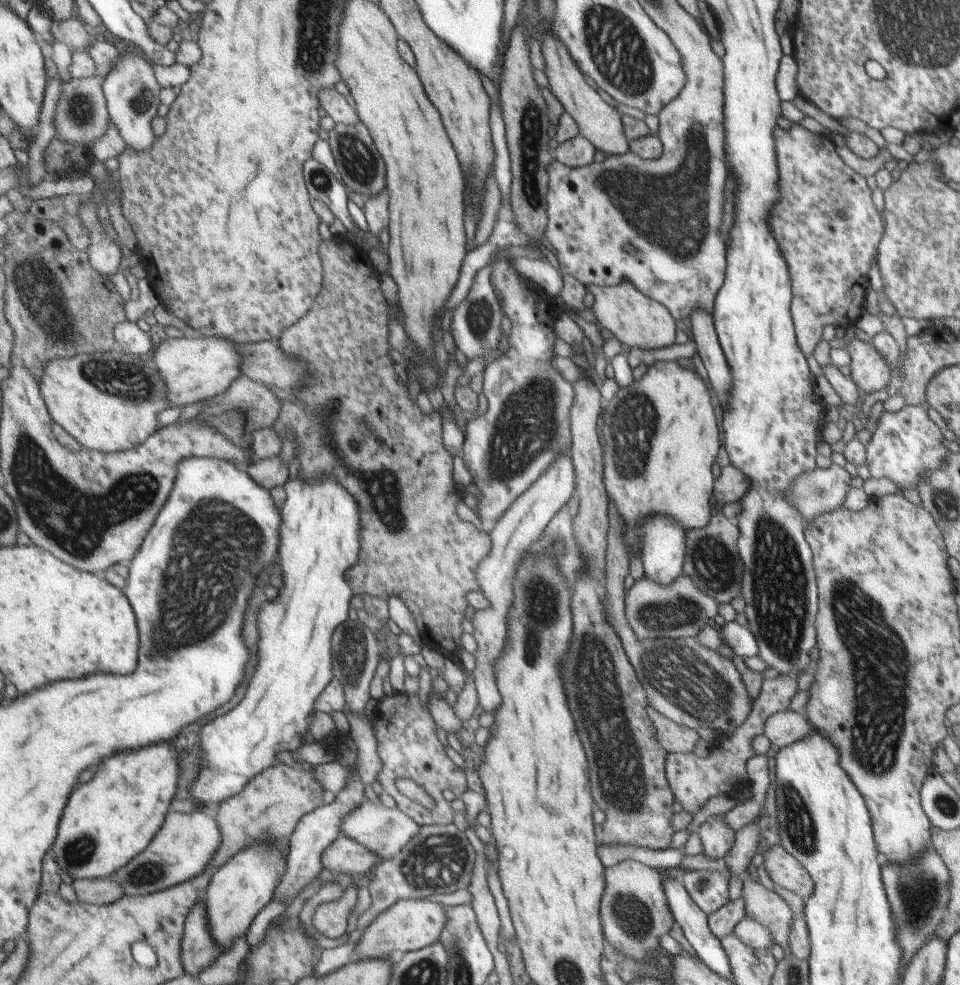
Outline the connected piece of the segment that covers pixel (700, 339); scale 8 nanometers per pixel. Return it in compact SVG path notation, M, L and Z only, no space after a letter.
M703 307L695 309L687 318L686 323L693 336L693 342L696 346L696 352L701 359L701 364L707 372L707 378L711 382L713 390L721 404L723 392L729 384L729 370L725 364L725 358L721 354L716 332L712 323L712 314Z

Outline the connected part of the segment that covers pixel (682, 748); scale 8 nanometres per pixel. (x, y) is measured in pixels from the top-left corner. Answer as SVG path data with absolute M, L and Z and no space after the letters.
M653 705L646 709L649 719L655 726L656 738L667 753L689 753L699 738L697 732L690 727L684 727L664 713L655 710Z

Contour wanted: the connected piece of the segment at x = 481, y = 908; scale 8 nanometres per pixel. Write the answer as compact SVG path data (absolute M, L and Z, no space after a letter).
M473 829L465 834L469 844L473 847L475 858L471 869L470 879L466 890L470 894L470 907L476 916L476 923L484 939L493 940L499 933L499 919L497 909L493 904L493 897L487 889L486 846L475 836Z

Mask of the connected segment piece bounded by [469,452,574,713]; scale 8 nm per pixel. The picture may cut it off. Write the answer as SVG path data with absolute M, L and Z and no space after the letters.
M569 452L559 454L555 462L528 486L515 501L511 502L509 508L497 519L489 537L493 545L489 553L478 562L475 568L475 578L478 582L478 590L485 600L487 607L475 609L472 619L472 637L476 648L472 654L474 667L471 670L472 681L476 690L477 705L483 710L494 712L497 704L501 702L492 671L494 660L501 654L502 646L506 638L506 626L504 617L510 607L512 595L512 578L522 557L522 554L535 546L542 536L545 525L549 519L561 508L571 496L574 488L574 472Z

